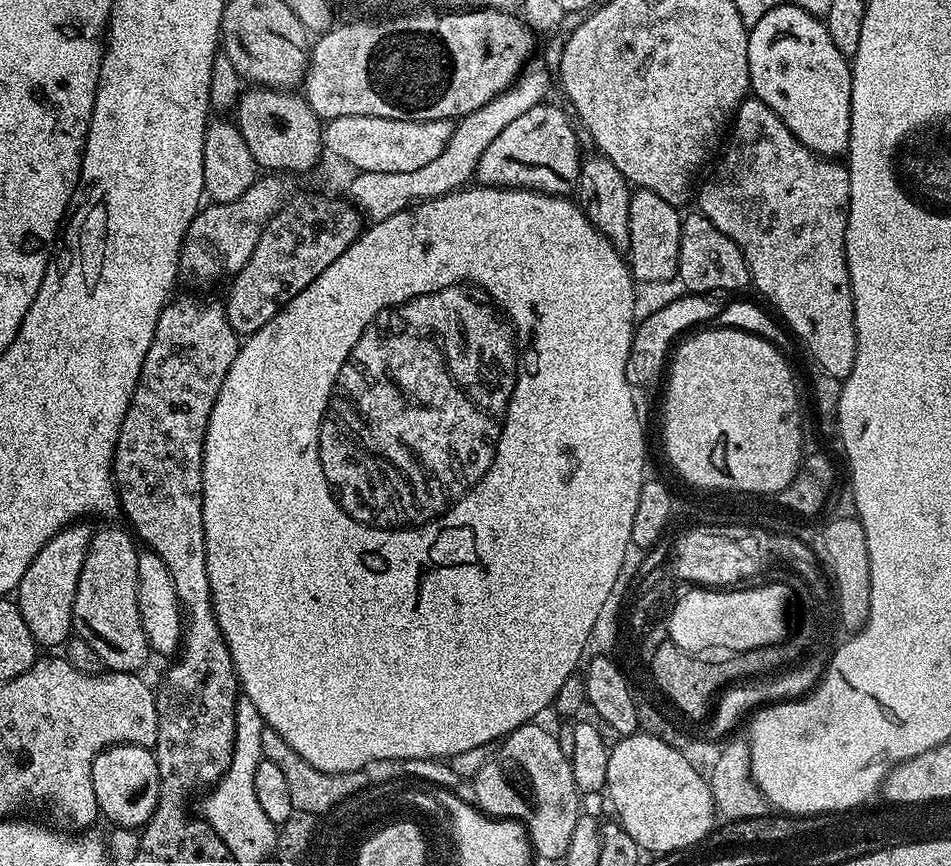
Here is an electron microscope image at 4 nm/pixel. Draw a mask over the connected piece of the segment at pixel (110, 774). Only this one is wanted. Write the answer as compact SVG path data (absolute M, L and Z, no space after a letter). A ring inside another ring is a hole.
M115 744L94 758L92 767L94 794L100 816L117 828L143 829L160 804L160 771L153 749L137 744Z

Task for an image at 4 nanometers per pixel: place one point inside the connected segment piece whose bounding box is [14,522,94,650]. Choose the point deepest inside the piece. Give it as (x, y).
(45, 596)

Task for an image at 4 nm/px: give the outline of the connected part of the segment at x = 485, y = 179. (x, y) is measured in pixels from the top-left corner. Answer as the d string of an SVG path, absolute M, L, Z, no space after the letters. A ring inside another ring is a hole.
M548 103L536 104L526 110L526 114L514 118L514 122L510 122L510 126L506 126L506 130L502 130L502 134L498 134L498 138L494 138L486 150L482 150L482 158L478 158L474 175L477 185L529 188L531 192L563 197L575 189L580 173L582 147L575 138L574 124L569 113Z

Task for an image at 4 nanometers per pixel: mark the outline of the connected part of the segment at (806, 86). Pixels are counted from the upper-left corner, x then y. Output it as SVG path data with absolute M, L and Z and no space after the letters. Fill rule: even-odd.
M786 2L766 10L762 18L751 25L748 34L748 82L751 95L766 102L766 106L782 118L794 138L811 152L829 158L840 158L847 153L852 117L852 70L849 57L843 56L838 46L834 46L821 17L811 16L806 10Z

